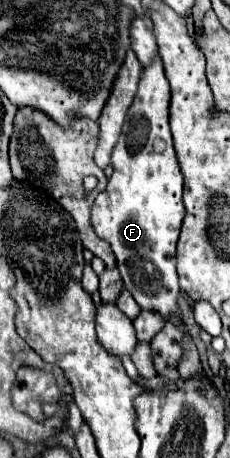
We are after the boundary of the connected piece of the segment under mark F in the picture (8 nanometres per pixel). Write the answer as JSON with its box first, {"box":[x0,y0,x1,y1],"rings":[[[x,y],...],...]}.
{"box":[91,56,185,316],"rings":[[[155,56],[141,72],[135,100],[127,110],[121,136],[111,154],[113,174],[91,208],[93,228],[99,238],[111,244],[125,288],[141,308],[155,310],[163,316],[179,312],[175,244],[185,216],[181,200],[183,176],[169,130],[169,100],[169,82],[163,72],[163,62]]]}

